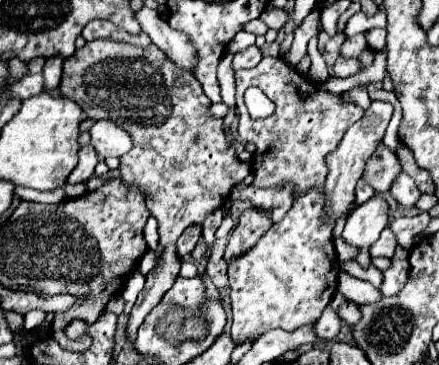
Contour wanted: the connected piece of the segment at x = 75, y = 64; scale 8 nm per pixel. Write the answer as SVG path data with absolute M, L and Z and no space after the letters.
M96 39L78 49L72 57L64 61L64 73L60 91L64 97L78 103L90 119L110 119L116 125L124 127L124 131L132 137L134 147L128 155L120 157L120 177L128 185L142 187L146 191L148 209L152 217L158 221L160 231L160 247L162 255L158 265L146 275L146 285L140 291L128 319L126 337L128 341L136 341L136 331L142 325L144 317L160 303L164 293L172 287L178 277L180 261L176 257L176 241L184 233L186 227L194 223L202 223L204 215L210 215L216 207L224 205L232 187L240 183L248 173L250 165L238 161L236 149L228 143L222 127L222 119L214 119L210 115L210 99L204 95L200 83L192 73L180 71L156 45L136 47L128 43L118 43L112 39Z

